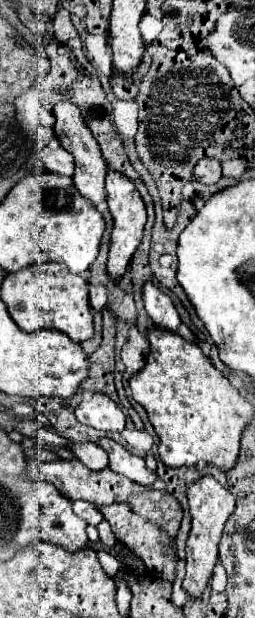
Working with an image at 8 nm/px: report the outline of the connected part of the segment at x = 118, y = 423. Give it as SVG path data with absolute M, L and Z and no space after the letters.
M93 394L89 400L83 400L77 406L75 416L81 424L103 432L123 432L125 428L125 414L103 394Z

